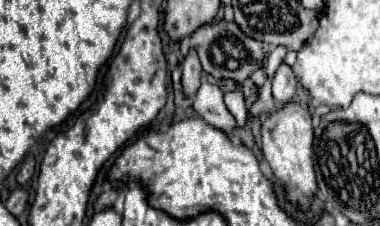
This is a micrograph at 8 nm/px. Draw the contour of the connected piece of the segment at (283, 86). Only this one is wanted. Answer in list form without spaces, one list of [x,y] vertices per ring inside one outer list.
[[[282,64],[274,76],[274,82],[272,82],[272,94],[274,94],[278,108],[282,108],[282,104],[288,104],[290,100],[296,98],[296,94],[298,94],[296,88],[298,88],[298,82],[294,78],[292,68]]]

